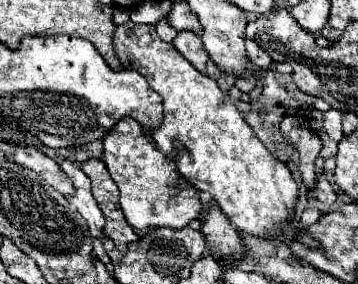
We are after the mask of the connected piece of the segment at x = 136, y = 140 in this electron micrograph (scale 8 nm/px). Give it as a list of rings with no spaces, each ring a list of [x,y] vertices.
[[[121,118],[103,140],[101,158],[119,188],[119,204],[125,220],[137,228],[183,228],[203,212],[201,192],[195,190],[175,168],[173,154],[161,154],[151,138],[141,132],[141,126],[133,118]]]

